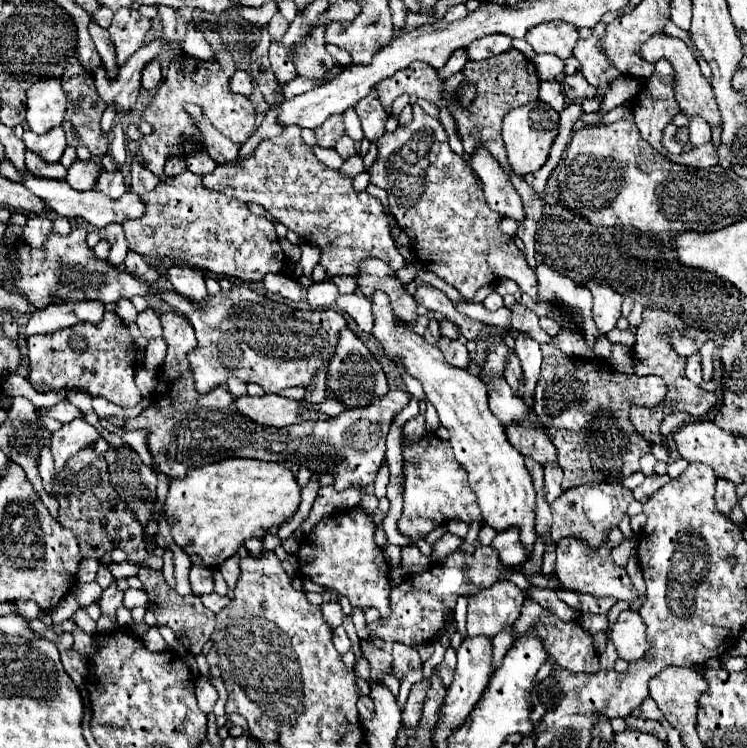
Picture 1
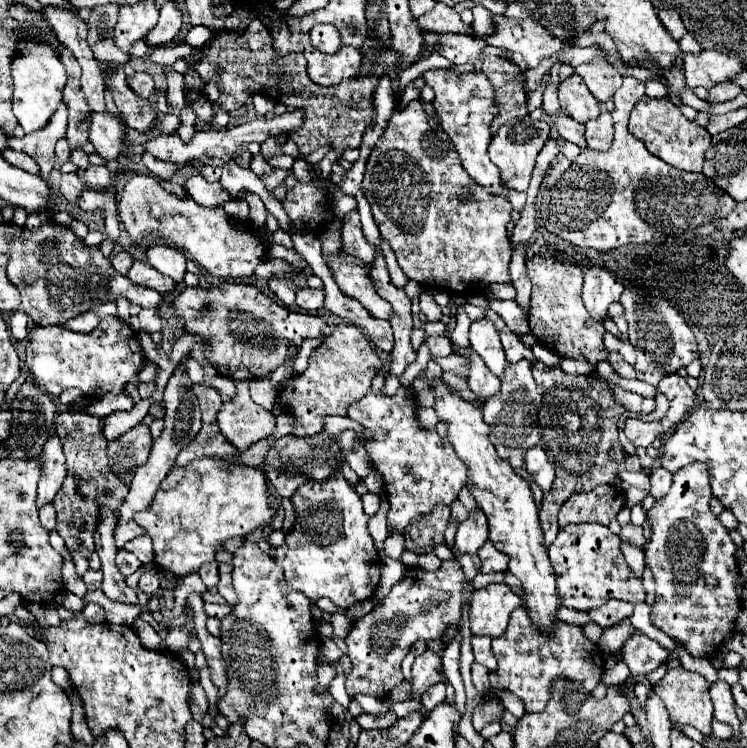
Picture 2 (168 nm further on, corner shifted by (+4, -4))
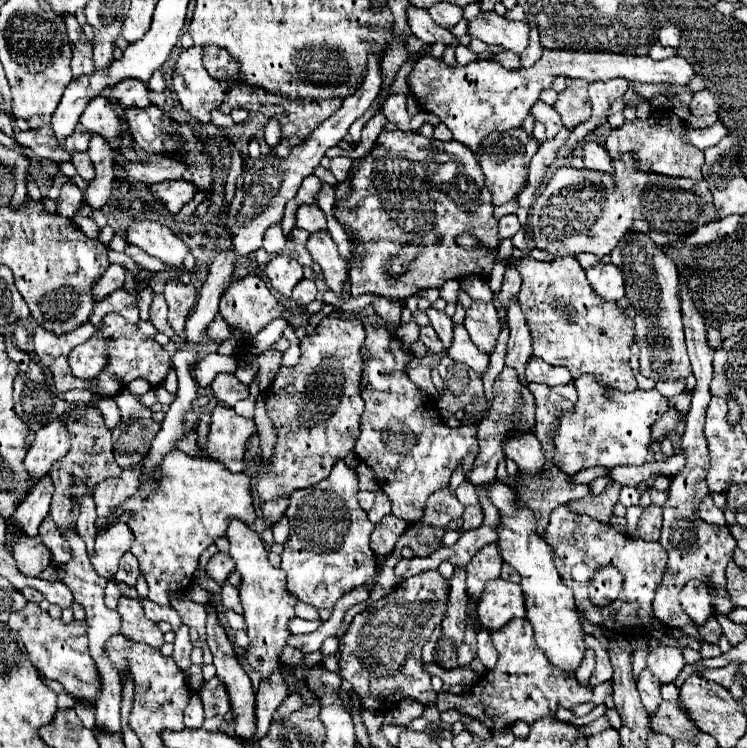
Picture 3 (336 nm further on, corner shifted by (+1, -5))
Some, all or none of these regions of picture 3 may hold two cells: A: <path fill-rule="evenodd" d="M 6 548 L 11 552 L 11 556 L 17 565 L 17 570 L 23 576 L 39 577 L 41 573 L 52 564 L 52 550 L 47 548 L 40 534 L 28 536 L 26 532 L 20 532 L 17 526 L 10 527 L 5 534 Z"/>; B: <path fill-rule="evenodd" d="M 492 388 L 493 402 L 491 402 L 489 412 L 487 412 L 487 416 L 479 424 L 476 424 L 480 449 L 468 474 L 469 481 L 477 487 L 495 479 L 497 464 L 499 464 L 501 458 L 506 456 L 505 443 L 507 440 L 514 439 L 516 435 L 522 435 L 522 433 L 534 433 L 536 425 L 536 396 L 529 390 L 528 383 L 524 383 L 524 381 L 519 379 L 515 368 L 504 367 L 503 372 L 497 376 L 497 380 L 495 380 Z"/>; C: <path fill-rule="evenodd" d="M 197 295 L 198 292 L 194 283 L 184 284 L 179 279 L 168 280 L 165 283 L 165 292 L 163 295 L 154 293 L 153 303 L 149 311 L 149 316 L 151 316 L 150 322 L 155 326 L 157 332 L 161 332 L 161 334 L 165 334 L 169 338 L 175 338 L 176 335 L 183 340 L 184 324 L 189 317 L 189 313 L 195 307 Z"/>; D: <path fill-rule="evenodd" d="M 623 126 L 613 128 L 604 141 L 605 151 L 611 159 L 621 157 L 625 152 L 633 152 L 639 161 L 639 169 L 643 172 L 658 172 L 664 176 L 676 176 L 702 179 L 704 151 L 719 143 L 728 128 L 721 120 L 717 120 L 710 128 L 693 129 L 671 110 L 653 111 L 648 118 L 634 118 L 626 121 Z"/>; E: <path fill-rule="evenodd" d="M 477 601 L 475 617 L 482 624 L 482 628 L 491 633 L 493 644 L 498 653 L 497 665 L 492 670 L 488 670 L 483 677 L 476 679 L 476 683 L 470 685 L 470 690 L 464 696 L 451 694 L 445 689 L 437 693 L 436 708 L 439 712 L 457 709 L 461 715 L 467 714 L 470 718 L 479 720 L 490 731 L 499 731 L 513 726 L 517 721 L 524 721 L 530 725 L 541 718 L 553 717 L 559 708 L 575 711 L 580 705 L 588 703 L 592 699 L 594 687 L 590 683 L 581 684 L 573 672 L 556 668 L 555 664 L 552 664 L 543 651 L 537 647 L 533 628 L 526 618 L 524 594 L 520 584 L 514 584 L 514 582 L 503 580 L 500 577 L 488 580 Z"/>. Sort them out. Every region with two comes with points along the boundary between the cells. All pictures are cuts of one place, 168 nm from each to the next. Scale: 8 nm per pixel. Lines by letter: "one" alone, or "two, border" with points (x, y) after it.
A: one
B: one
C: two, border (163, 294), (167, 306), (167, 321), (176, 334)
D: two, border (688, 126), (685, 135), (686, 139), (703, 151)
E: two, border (525, 617), (516, 616), (491, 633)

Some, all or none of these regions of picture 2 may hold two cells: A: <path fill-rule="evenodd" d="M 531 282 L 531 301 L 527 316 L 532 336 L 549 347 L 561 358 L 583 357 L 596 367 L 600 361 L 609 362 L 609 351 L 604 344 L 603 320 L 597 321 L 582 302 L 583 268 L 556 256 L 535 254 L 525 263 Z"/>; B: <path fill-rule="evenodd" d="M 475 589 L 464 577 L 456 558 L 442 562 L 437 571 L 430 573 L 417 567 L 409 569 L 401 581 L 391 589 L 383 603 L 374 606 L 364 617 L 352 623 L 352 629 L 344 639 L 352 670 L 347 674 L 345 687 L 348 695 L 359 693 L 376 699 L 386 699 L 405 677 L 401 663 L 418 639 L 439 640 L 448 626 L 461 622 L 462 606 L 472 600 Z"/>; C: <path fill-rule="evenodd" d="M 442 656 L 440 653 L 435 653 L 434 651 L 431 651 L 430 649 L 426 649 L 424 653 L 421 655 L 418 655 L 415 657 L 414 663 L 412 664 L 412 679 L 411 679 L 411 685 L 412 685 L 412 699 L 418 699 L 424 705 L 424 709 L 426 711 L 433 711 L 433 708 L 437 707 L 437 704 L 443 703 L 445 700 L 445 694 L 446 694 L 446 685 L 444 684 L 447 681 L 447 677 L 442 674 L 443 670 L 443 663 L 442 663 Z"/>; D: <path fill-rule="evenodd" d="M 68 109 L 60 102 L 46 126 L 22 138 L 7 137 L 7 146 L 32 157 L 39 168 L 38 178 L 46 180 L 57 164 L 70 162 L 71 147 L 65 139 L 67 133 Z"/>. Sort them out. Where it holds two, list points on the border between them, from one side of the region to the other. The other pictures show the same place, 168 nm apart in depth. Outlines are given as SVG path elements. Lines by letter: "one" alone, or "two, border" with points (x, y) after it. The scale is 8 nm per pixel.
A: one
B: one
C: two, border (443, 684), (435, 683), (418, 699)
D: two, border (64, 138), (60, 138), (54, 145), (54, 153), (58, 163)

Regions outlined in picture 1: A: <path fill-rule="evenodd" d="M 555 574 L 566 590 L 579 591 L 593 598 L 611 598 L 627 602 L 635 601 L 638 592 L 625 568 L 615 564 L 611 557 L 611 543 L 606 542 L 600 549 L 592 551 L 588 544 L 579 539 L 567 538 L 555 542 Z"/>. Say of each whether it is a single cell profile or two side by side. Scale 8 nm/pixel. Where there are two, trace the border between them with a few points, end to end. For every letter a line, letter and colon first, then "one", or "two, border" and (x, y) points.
A: one

